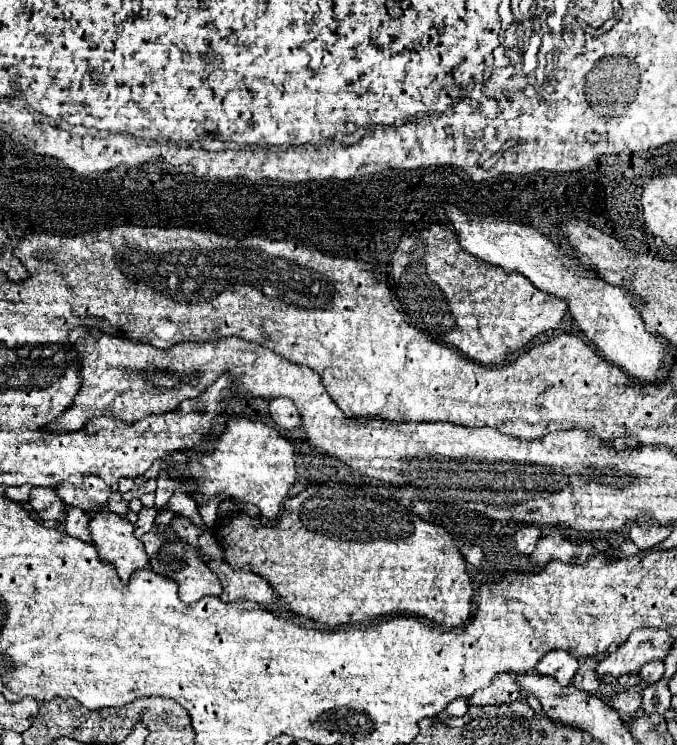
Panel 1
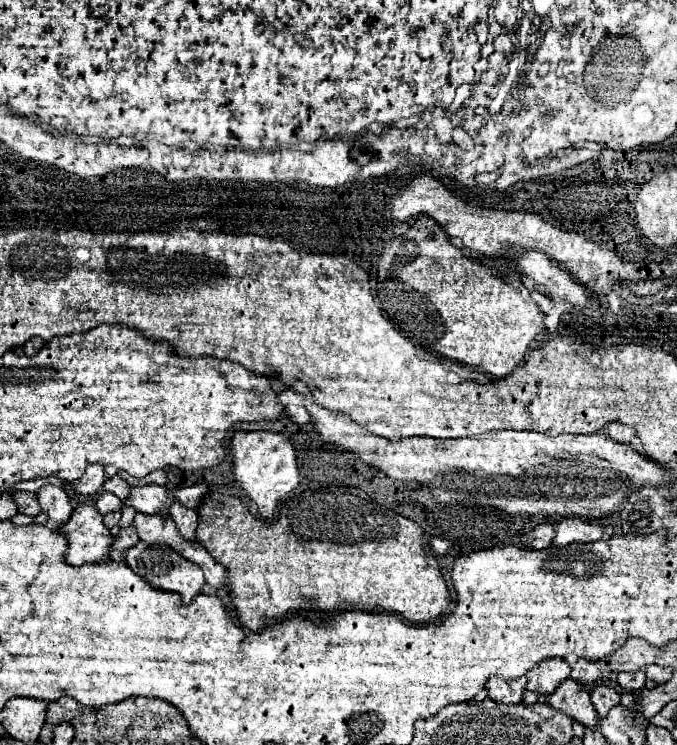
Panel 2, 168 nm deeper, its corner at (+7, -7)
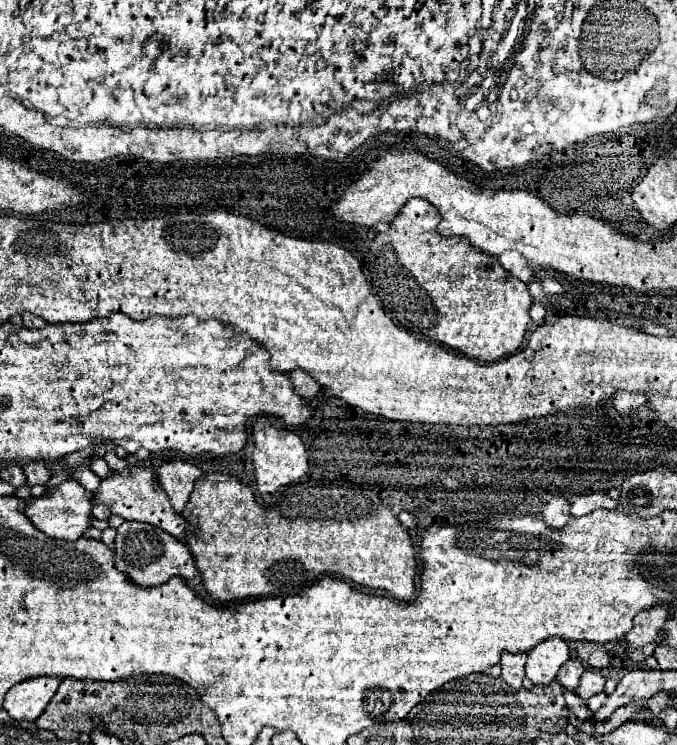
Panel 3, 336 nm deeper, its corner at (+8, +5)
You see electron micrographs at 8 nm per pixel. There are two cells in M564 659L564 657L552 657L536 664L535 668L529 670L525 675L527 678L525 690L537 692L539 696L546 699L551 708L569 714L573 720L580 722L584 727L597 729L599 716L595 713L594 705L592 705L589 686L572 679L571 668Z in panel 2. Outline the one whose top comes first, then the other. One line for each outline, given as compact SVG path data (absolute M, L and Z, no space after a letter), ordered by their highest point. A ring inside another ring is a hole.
M552 657L536 664L525 675L525 690L537 692L542 698L551 695L566 678L571 677L571 668L564 657Z
M568 677L561 682L554 693L544 699L551 708L569 714L584 727L597 729L599 716L592 705L589 686Z

